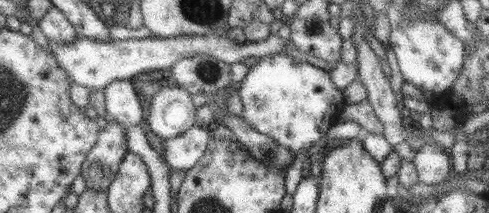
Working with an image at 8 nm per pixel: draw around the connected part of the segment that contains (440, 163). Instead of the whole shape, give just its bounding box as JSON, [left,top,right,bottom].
[413,142,453,185]

